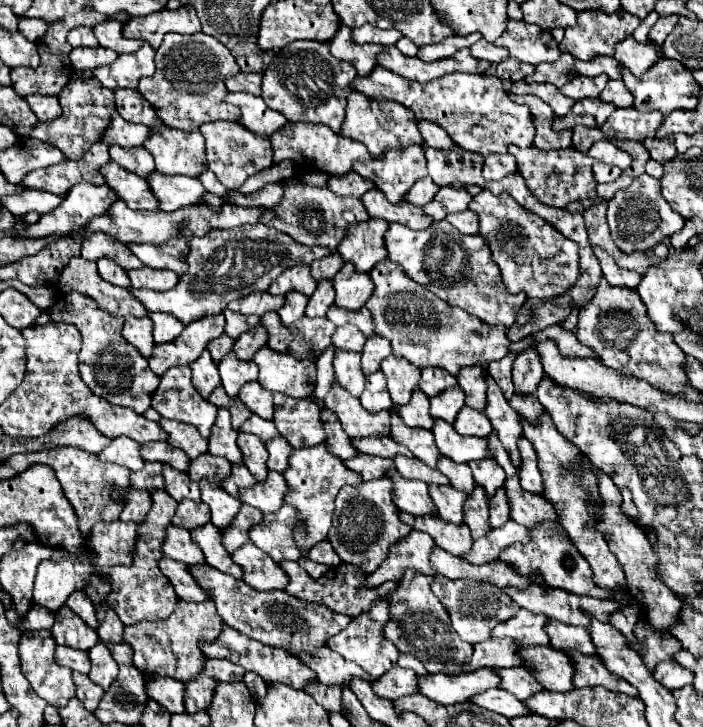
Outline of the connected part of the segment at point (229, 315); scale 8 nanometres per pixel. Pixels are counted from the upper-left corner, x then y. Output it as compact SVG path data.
M224 310L224 318L226 318L226 326L224 326L224 332L230 336L230 338L238 338L244 330L250 330L254 328L254 324L260 322L258 316L242 316L242 314L236 314L232 310Z

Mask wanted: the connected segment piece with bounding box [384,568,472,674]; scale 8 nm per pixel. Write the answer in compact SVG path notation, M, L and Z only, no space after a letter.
M406 568L394 592L388 594L390 618L384 624L384 636L394 642L394 646L404 652L416 656L430 674L460 674L462 664L468 660L468 652L472 652L472 644L460 640L450 628L450 618L446 616L446 608L438 604L438 598L430 592L430 584L434 576L414 572L414 568Z

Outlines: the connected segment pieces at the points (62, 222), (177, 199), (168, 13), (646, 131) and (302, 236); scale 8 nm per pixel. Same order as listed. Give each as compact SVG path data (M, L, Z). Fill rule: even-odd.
M76 184L66 200L62 200L62 204L58 208L54 208L48 214L42 214L40 220L28 228L22 228L16 236L24 238L24 240L40 240L40 238L48 238L48 236L68 236L70 232L82 228L82 224L88 224L94 216L102 216L106 214L106 204L114 204L118 198L114 196L114 192L110 192L110 188L106 186L94 186L94 184Z
M152 172L146 176L146 182L160 204L162 212L174 212L178 208L198 204L202 198L202 184L198 178L190 176L166 176L162 172Z
M186 4L176 10L160 10L142 18L132 18L124 26L124 36L144 40L156 50L164 34L168 32L194 34L198 30L200 30L200 20L196 16L196 10L190 4Z
M616 108L602 124L602 132L608 138L642 142L644 138L652 138L660 128L660 124L662 124L660 112L638 112L634 108L626 110Z
M290 178L288 182L284 180L282 184L284 184L282 200L274 208L264 212L260 216L260 222L270 228L276 228L280 232L286 232L288 236L292 236L300 244L324 246L324 248L334 250L338 246L338 242L344 238L344 230L348 224L362 222L362 220L370 218L364 204L358 198L352 198L352 196L340 198L340 196L334 196L334 192L330 192L328 188L304 186L296 178ZM320 214L322 214L322 224L320 224ZM318 230L332 230L332 232L318 234Z

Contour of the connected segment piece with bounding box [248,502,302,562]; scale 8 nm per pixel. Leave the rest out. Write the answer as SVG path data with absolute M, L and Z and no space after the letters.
M282 504L278 512L264 514L260 524L254 524L250 528L250 540L264 550L274 562L278 560L298 560L302 554L298 554L298 546L294 544L294 520L296 512L290 508L290 504Z

